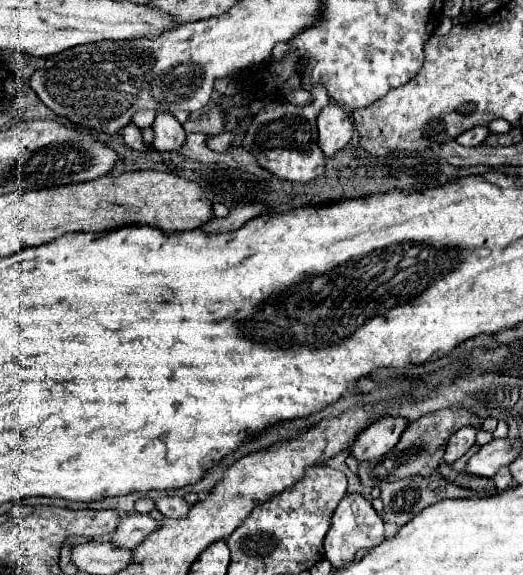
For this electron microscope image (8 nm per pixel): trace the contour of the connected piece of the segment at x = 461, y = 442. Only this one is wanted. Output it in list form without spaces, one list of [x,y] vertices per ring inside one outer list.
[[[461,427],[455,435],[451,435],[451,439],[449,439],[447,447],[445,447],[443,459],[447,463],[453,463],[459,457],[463,457],[475,445],[475,433],[477,433],[475,427]]]

